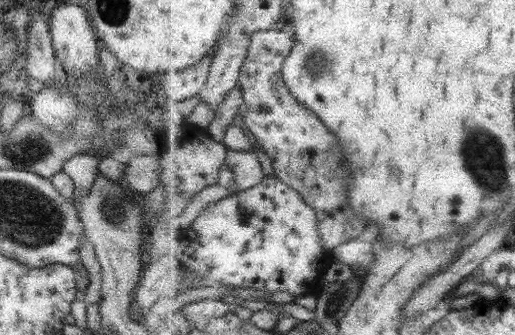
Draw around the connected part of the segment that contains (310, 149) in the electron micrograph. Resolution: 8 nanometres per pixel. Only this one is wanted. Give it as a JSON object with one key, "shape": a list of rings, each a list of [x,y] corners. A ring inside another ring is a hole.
{"shape":[[[282,30],[260,31],[253,36],[239,81],[245,97],[240,115],[272,159],[275,177],[294,187],[318,211],[325,247],[333,254],[338,245],[361,237],[369,227],[360,211],[350,202],[349,187],[353,173],[349,171],[349,161],[343,153],[341,141],[325,121],[305,107],[285,85],[281,69],[294,47],[294,36]]]}

